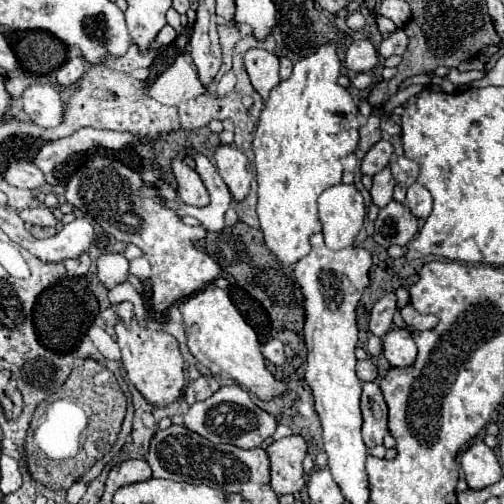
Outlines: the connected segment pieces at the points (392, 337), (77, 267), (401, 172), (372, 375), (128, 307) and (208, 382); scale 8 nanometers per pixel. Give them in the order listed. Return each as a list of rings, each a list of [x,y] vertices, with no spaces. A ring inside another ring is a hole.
[[[392,329],[384,335],[384,357],[392,367],[408,367],[416,359],[416,343],[406,329]]]
[[[80,255],[78,259],[64,261],[64,267],[66,267],[66,271],[68,271],[70,277],[84,277],[88,273],[88,269],[90,269],[90,263],[92,261],[90,261],[88,255]]]
[[[396,157],[396,159],[392,159],[390,169],[392,169],[392,175],[394,175],[396,183],[402,185],[402,187],[408,187],[418,179],[418,169],[420,167],[414,161],[410,161],[408,157]]]
[[[364,359],[364,361],[358,361],[356,365],[356,373],[360,377],[360,381],[374,381],[378,377],[378,369],[374,365],[372,359]]]
[[[122,301],[122,303],[116,303],[114,309],[116,309],[116,319],[122,321],[126,327],[130,327],[134,317],[134,305],[130,301]]]
[[[198,377],[196,381],[192,381],[184,393],[184,399],[188,405],[194,405],[198,401],[208,399],[210,395],[214,395],[220,389],[220,383],[214,377]]]

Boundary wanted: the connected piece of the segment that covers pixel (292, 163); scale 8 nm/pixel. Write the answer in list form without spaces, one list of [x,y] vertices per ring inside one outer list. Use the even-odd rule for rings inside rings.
[[[334,41],[322,43],[310,57],[294,65],[286,81],[280,81],[270,91],[254,131],[258,217],[266,247],[284,265],[294,265],[310,253],[310,235],[322,231],[318,195],[340,183],[342,161],[358,145],[358,129],[354,127],[358,107],[348,89],[338,85],[340,69],[338,45]]]

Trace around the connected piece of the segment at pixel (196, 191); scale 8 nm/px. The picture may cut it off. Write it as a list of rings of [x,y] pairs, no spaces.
[[[174,159],[172,171],[174,171],[176,181],[178,181],[178,189],[180,189],[178,195],[186,205],[204,207],[210,203],[208,191],[204,189],[204,183],[200,181],[200,175],[194,169],[190,169],[182,159]]]

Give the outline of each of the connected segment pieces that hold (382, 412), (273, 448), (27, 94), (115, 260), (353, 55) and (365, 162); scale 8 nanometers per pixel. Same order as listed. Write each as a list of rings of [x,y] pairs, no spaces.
[[[364,383],[362,391],[362,415],[364,415],[364,425],[362,425],[362,437],[368,449],[376,447],[382,443],[384,435],[388,433],[386,427],[386,417],[388,417],[388,407],[382,397],[382,391],[378,383]]]
[[[288,435],[268,445],[268,457],[272,463],[272,489],[278,495],[298,493],[304,485],[302,461],[306,457],[306,439],[302,435]]]
[[[30,85],[22,95],[24,111],[40,127],[56,127],[62,123],[64,105],[52,85]]]
[[[104,253],[98,261],[96,261],[96,269],[98,269],[98,279],[100,283],[110,291],[116,285],[128,281],[128,273],[130,273],[130,261],[124,257],[124,253]]]
[[[360,39],[352,43],[346,51],[346,67],[356,73],[370,71],[376,65],[376,61],[378,61],[378,53],[370,43],[370,39]]]
[[[382,139],[364,155],[360,169],[364,175],[376,175],[390,163],[390,157],[392,157],[392,145]]]

